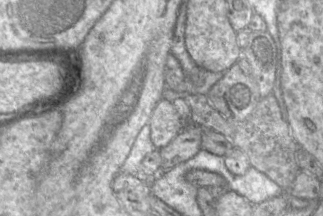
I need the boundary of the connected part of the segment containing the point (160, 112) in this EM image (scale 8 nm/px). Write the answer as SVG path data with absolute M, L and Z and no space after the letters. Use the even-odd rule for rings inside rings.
M161 99L153 110L149 121L151 141L156 149L167 146L183 129L181 119L173 102Z

